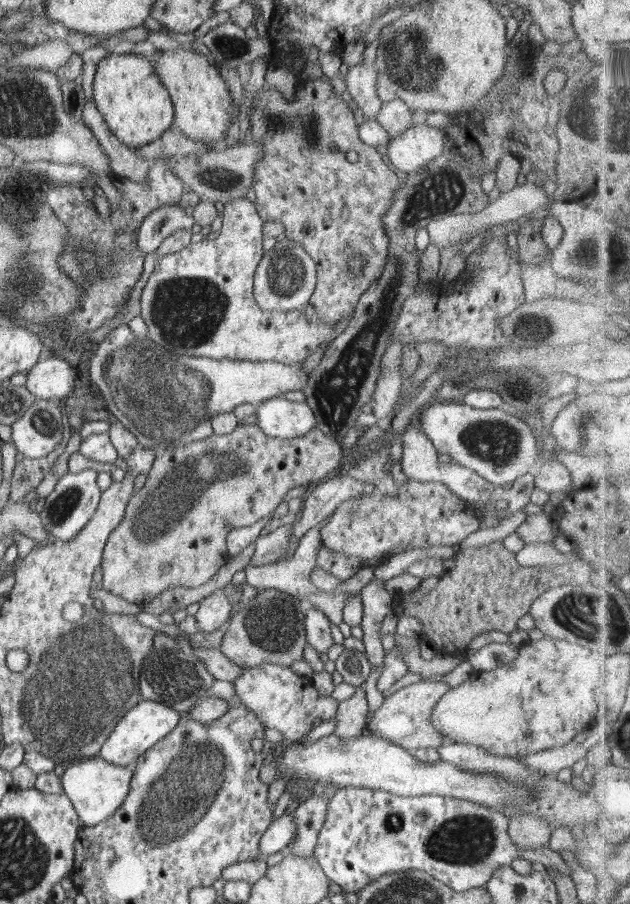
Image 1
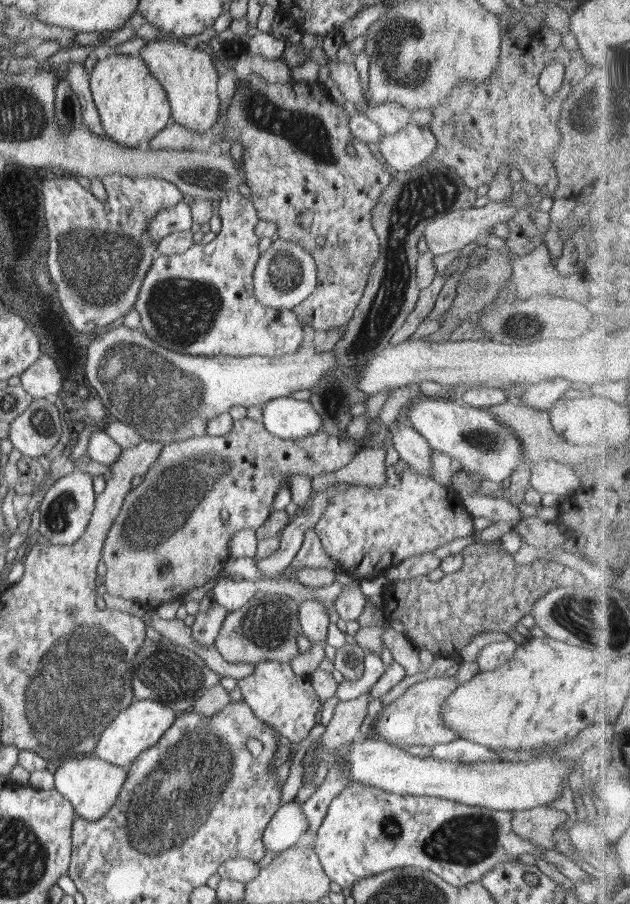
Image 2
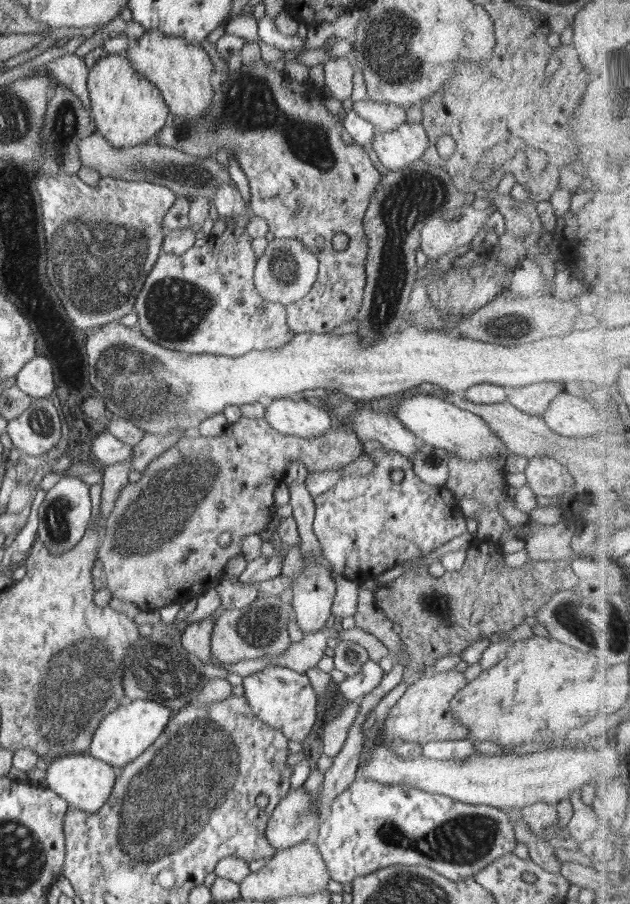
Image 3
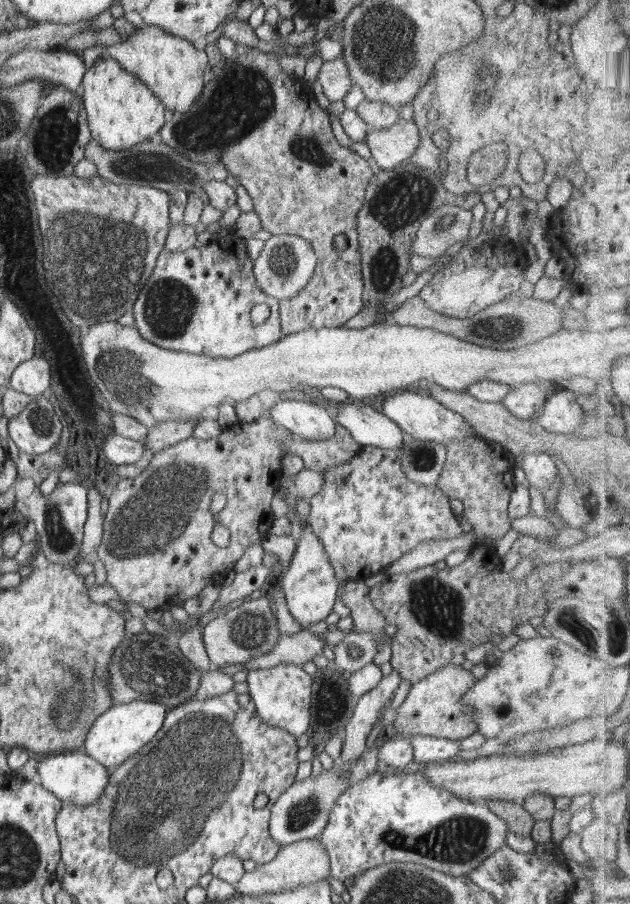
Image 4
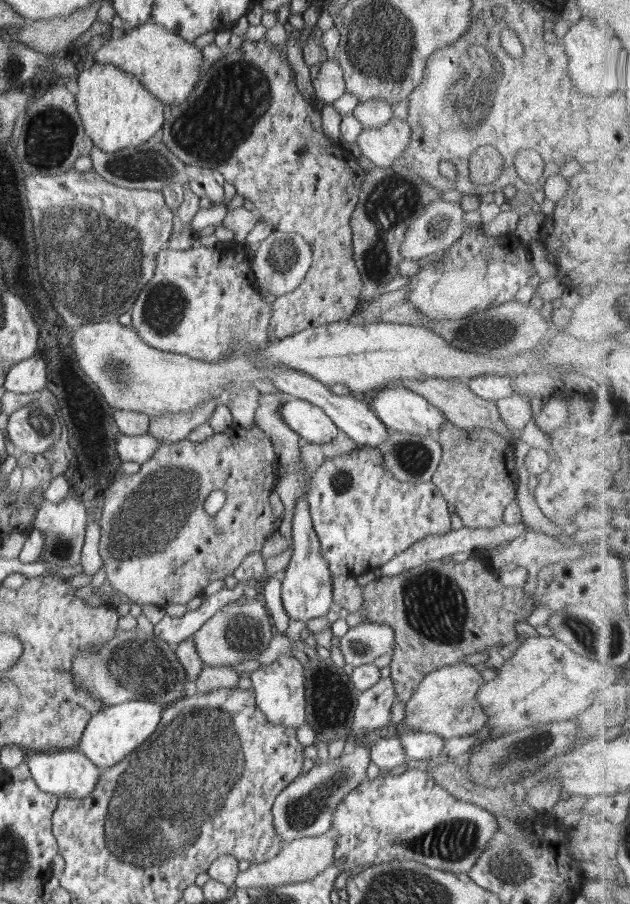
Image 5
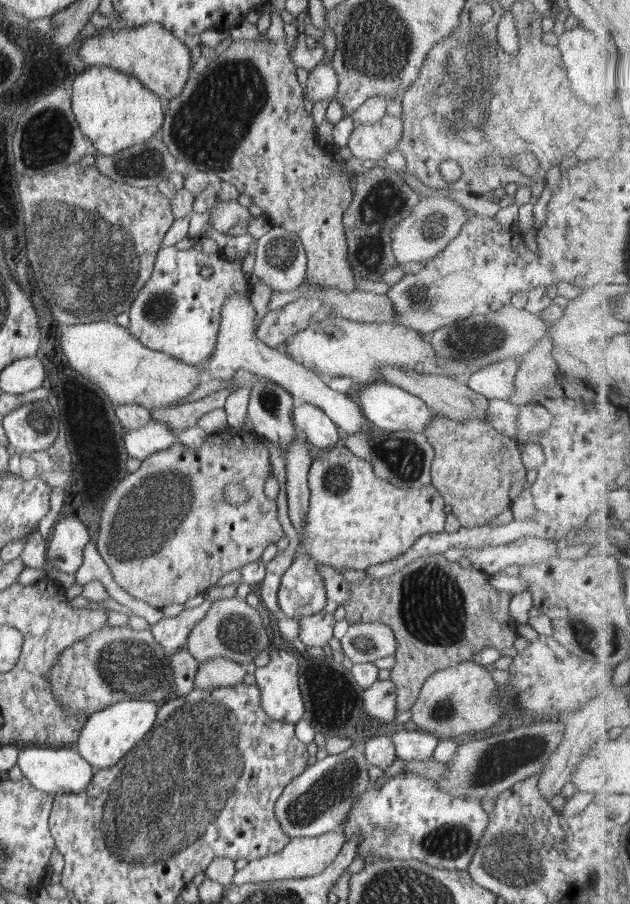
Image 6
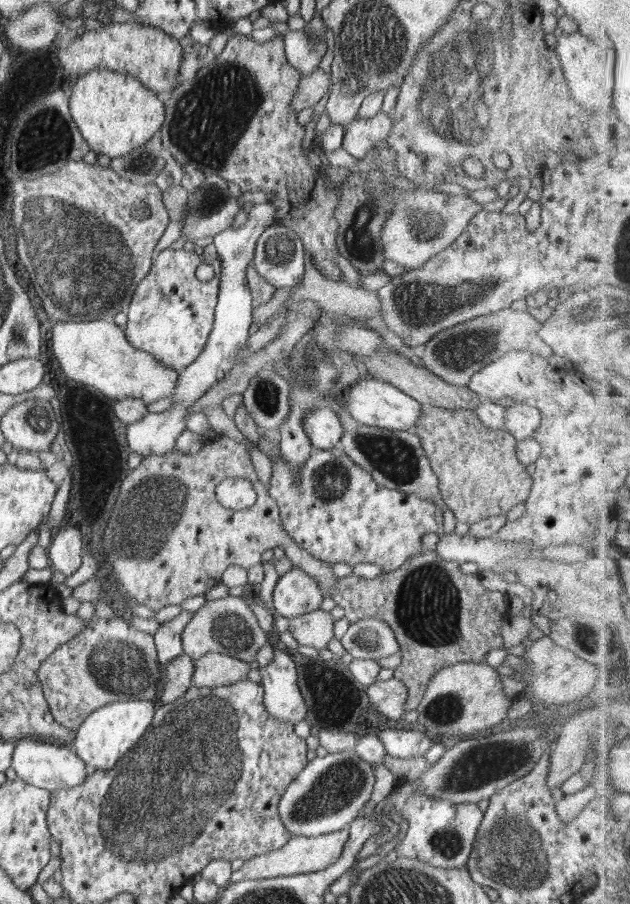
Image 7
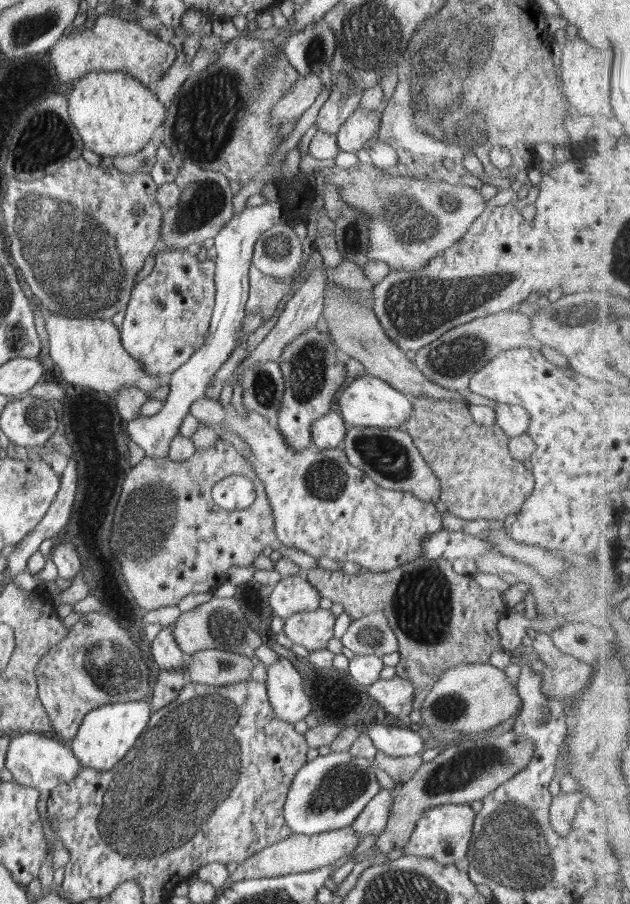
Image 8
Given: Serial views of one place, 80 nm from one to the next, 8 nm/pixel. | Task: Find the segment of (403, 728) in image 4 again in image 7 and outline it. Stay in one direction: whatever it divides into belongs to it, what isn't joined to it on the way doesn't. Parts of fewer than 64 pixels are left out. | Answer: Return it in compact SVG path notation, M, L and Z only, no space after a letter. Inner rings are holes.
M460 661L439 670L430 679L426 687L426 692L423 694L422 700L416 708L418 712L416 724L420 729L435 734L471 736L475 732L488 730L488 728L500 724L507 717L508 708L512 706L513 701L514 699L507 697L504 693L500 674L498 674L496 668L488 665L486 662Z

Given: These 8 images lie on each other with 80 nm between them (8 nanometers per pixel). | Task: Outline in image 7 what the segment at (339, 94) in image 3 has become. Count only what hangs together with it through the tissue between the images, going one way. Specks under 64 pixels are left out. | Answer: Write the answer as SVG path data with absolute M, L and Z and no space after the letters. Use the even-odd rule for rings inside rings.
M316 67L311 73L302 73L299 89L291 102L292 110L298 114L304 108L313 108L320 98L329 94L332 84L331 75L320 67Z

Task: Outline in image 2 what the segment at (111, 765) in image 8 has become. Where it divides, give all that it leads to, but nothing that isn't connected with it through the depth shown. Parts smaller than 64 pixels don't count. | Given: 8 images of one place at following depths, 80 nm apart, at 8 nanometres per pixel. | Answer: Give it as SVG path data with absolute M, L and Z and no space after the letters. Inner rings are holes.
M150 699L134 700L126 710L121 710L112 719L112 724L101 732L94 756L119 767L130 765L136 757L156 744L176 720L177 712Z

